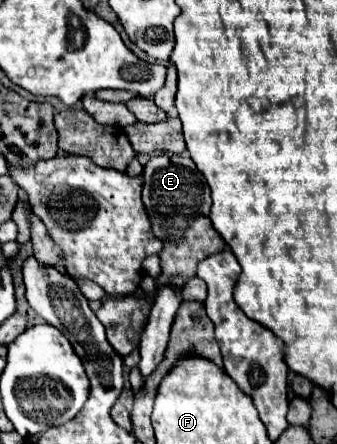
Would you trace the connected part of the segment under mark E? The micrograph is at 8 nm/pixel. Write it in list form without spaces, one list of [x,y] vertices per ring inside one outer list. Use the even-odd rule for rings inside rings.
[[[155,155],[145,163],[143,175],[143,203],[151,217],[155,237],[165,243],[163,251],[159,253],[161,275],[157,279],[157,285],[171,283],[179,291],[189,277],[195,277],[199,261],[225,249],[223,237],[215,231],[209,219],[211,191],[203,175],[187,155]]]

